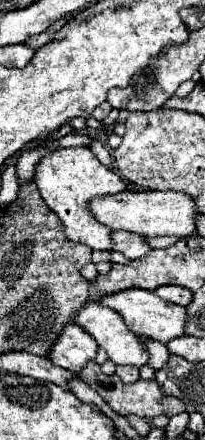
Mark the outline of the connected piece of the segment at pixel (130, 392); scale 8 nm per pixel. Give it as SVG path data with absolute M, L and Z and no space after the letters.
M91 361L91 363L83 369L81 379L83 379L87 385L91 385L91 387L113 407L113 411L117 411L117 413L121 413L121 415L135 413L135 415L139 415L139 417L151 417L151 419L153 419L153 417L157 417L157 415L173 417L173 415L179 415L179 413L185 411L183 401L177 401L177 397L169 397L169 395L161 393L155 379L153 379L153 381L143 381L143 379L139 379L137 383L127 385L127 383L119 381L119 377L115 377L115 375L105 375L105 373L101 373L101 369L99 369L99 365L97 365L95 361Z

